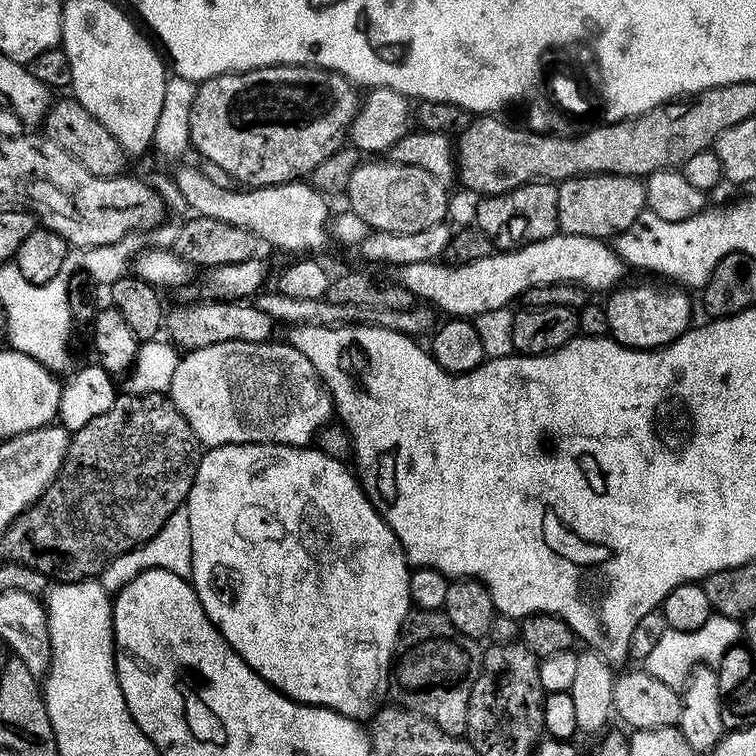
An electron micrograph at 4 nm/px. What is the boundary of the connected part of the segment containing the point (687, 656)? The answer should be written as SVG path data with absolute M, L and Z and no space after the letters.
M713 615L702 626L693 632L683 632L669 628L666 634L655 644L654 650L646 654L642 661L643 671L650 673L658 682L666 682L666 686L677 690L687 685L692 672L697 666L716 666L726 654L741 639L742 624L739 620L731 620L725 616Z

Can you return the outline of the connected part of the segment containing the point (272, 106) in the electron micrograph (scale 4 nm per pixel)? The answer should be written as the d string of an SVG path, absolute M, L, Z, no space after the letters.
M277 64L270 68L252 68L249 72L227 72L205 80L197 87L187 123L188 139L191 147L201 152L200 156L203 159L222 166L222 169L232 176L233 181L240 183L241 180L241 185L263 188L266 184L287 184L289 180L307 177L320 162L324 162L335 151L345 146L348 127L352 125L352 120L356 117L356 109L359 108L360 101L357 85L347 80L342 74L329 72L327 68L314 68L307 64Z

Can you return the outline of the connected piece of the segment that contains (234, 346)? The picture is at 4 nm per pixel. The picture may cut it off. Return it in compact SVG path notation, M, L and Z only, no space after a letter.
M224 341L216 345L202 346L192 351L185 351L178 362L178 370L174 370L174 382L170 389L170 401L181 412L190 424L190 428L200 440L201 445L217 448L227 444L294 444L304 446L315 437L316 433L333 417L334 405L331 393L325 388L316 372L316 367L306 358L304 352L297 350L295 343L274 344L275 342Z

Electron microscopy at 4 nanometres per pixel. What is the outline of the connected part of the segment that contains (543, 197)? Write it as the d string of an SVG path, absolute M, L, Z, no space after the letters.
M533 182L524 184L512 192L503 192L500 196L485 196L477 199L475 227L483 230L486 238L490 238L493 245L500 250L519 248L522 244L532 244L542 238L557 235L558 222L558 187L552 182Z

